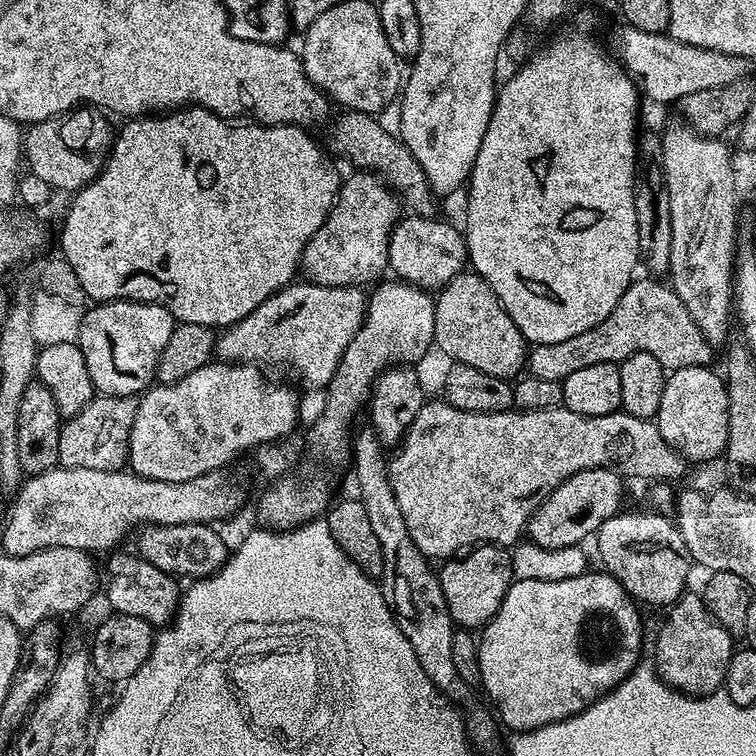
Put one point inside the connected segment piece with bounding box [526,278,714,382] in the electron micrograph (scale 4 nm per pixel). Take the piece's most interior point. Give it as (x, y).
(650, 318)

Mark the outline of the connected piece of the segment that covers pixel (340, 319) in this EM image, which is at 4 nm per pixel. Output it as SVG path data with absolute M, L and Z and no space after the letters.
M293 282L285 285L280 291L271 295L270 298L264 299L258 307L250 312L246 318L240 320L236 324L231 324L218 337L216 341L215 355L227 363L251 363L258 366L288 366L292 371L296 372L306 383L312 386L327 387L332 381L333 374L336 373L337 364L341 360L342 354L345 352L346 346L350 344L353 337L357 335L362 324L364 323L364 315L367 312L367 295L359 287L353 286L324 286L320 284L311 284L309 282Z

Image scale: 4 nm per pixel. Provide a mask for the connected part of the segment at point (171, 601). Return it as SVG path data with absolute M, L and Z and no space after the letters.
M117 551L108 562L112 573L108 578L106 596L117 615L142 618L153 627L165 627L175 616L179 604L180 586L173 575L156 568L135 553Z

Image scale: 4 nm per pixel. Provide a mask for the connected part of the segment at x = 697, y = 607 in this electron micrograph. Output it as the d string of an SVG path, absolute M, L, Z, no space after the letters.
M692 590L685 591L684 595L667 609L667 612L668 617L665 618L664 625L661 626L660 633L656 636L656 660L654 659L654 667L657 674L660 675L664 682L670 685L670 687L676 688L679 692L685 692L688 696L708 696L712 692L721 691L724 679L726 678L726 670L730 666L730 658L734 651L734 645L732 645L732 640L734 640L733 633L726 631L726 629L708 613L708 608L704 604L703 595L696 593L695 596L695 594L692 593Z

